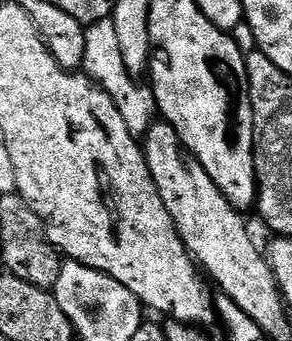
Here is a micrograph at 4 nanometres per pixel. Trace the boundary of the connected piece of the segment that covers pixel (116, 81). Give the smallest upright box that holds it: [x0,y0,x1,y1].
[82,20,158,140]

